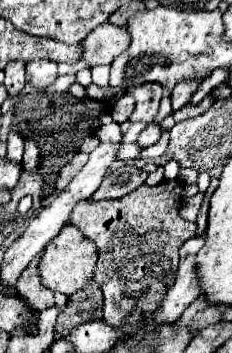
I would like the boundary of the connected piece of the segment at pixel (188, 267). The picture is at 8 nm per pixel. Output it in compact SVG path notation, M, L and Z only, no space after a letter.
M205 234L191 238L181 246L181 262L177 270L175 284L169 288L159 308L155 310L155 324L173 324L181 318L183 310L199 296L199 284L195 278L195 256L205 244Z

